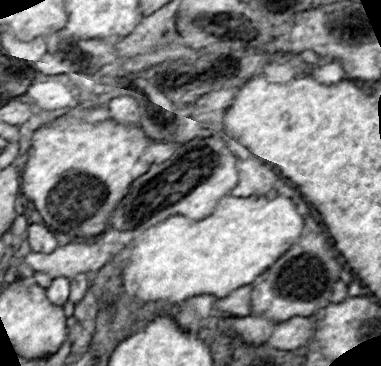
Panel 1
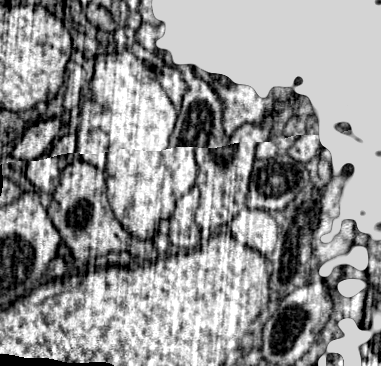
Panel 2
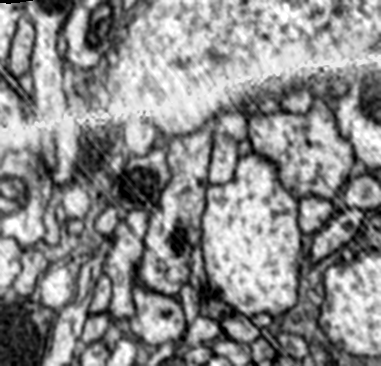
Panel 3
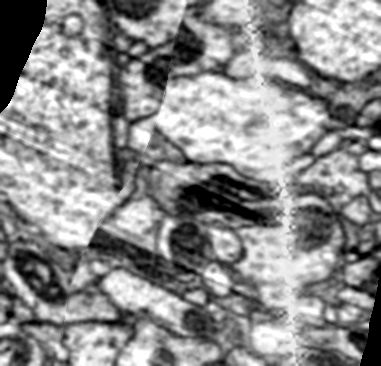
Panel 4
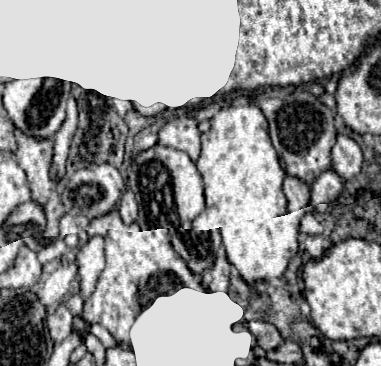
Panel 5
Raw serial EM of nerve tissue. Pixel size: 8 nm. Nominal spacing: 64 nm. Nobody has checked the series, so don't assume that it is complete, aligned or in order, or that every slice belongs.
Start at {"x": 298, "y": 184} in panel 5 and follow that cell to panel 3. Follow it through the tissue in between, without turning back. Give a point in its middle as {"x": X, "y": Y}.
{"x": 315, "y": 213}

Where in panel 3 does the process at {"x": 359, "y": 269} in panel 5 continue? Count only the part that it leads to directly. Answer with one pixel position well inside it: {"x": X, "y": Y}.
{"x": 376, "y": 306}

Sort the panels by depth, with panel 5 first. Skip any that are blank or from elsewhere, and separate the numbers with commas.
5, 1, 4, 2, 3

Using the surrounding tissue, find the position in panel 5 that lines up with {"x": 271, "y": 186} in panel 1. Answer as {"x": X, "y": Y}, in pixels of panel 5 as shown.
{"x": 202, "y": 123}

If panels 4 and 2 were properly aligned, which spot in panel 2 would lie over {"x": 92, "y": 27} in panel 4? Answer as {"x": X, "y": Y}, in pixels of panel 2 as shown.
{"x": 43, "y": 300}

